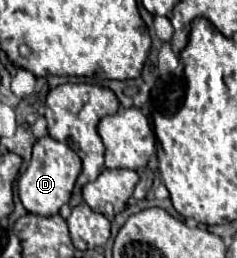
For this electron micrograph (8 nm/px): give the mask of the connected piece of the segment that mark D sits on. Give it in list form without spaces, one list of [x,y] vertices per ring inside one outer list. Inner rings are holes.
[[[49,135],[37,139],[33,145],[33,157],[17,181],[17,191],[23,207],[33,215],[43,217],[59,213],[61,205],[69,203],[79,173],[81,173],[81,159],[67,143],[55,141]]]

